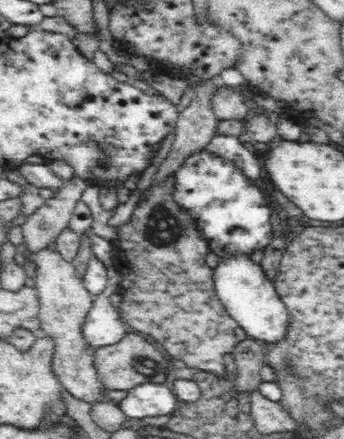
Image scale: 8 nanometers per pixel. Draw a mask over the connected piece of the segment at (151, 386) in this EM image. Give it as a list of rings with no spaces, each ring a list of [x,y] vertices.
[[[146,383],[129,389],[118,406],[130,421],[138,422],[144,417],[171,414],[178,404],[174,392],[163,383]]]

